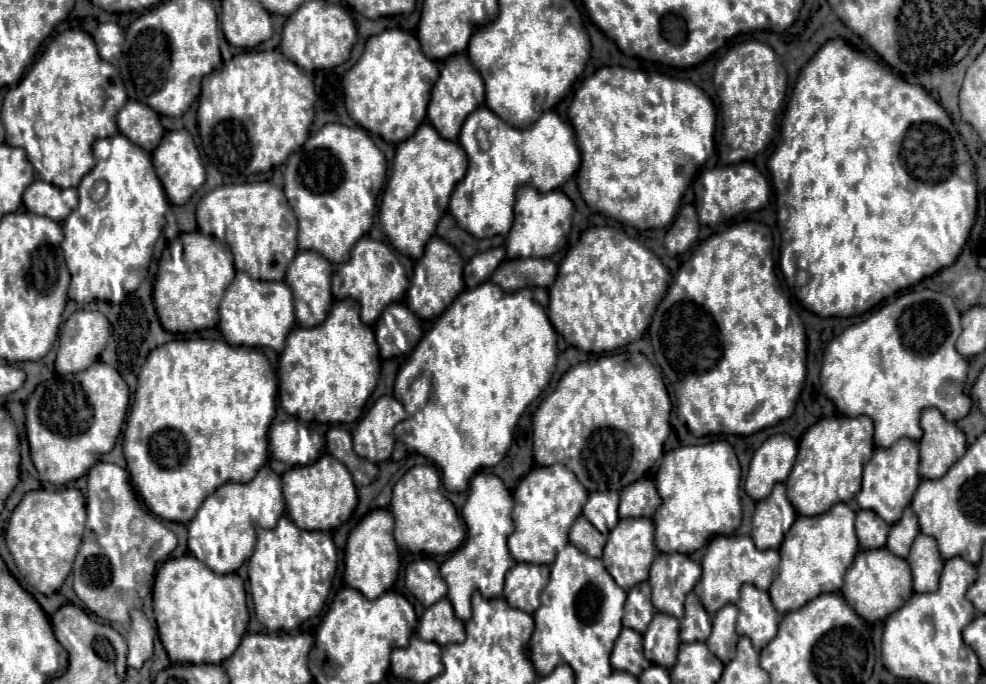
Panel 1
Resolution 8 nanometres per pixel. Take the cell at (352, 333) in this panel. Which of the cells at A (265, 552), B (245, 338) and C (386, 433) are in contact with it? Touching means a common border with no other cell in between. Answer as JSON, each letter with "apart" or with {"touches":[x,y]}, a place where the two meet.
{"A":"apart","B":{"touches":[285,338]},"C":{"touches":[360,417]}}

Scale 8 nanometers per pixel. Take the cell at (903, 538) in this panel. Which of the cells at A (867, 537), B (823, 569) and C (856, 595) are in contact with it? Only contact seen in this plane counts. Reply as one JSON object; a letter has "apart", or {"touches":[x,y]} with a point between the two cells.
{"A":{"touches":[887,536]},"B":"apart","C":{"touches":[893,554]}}

